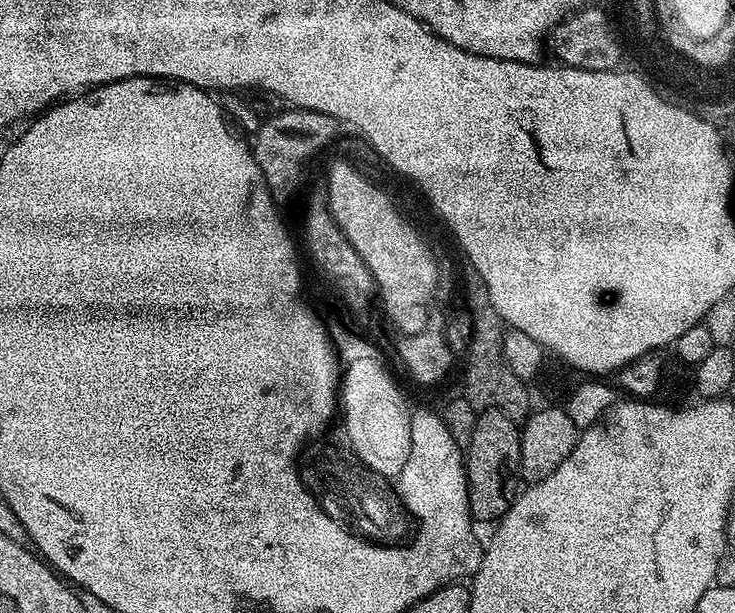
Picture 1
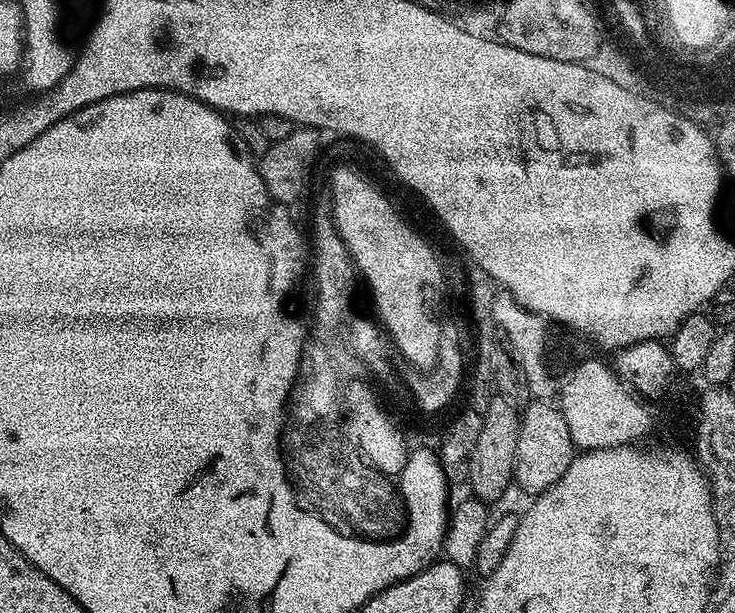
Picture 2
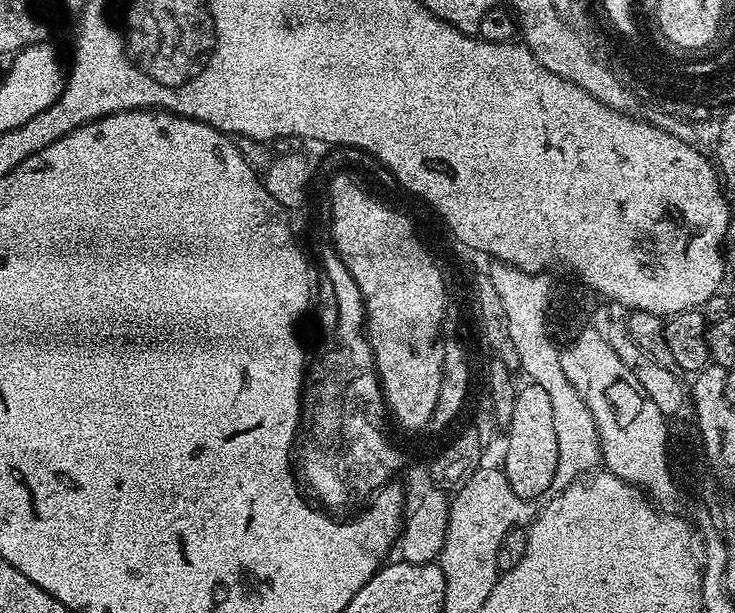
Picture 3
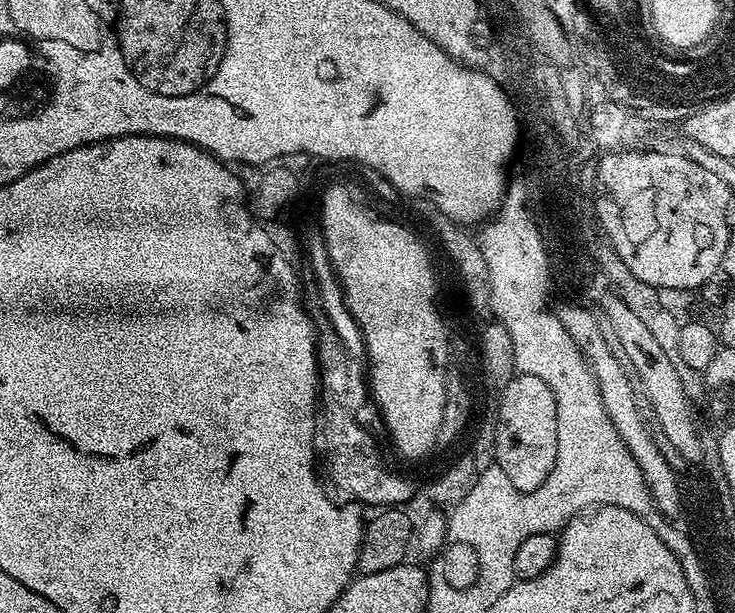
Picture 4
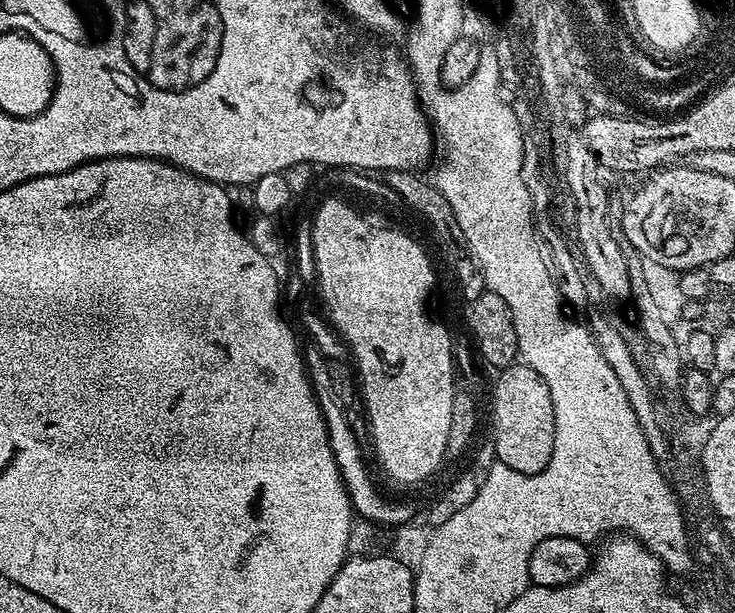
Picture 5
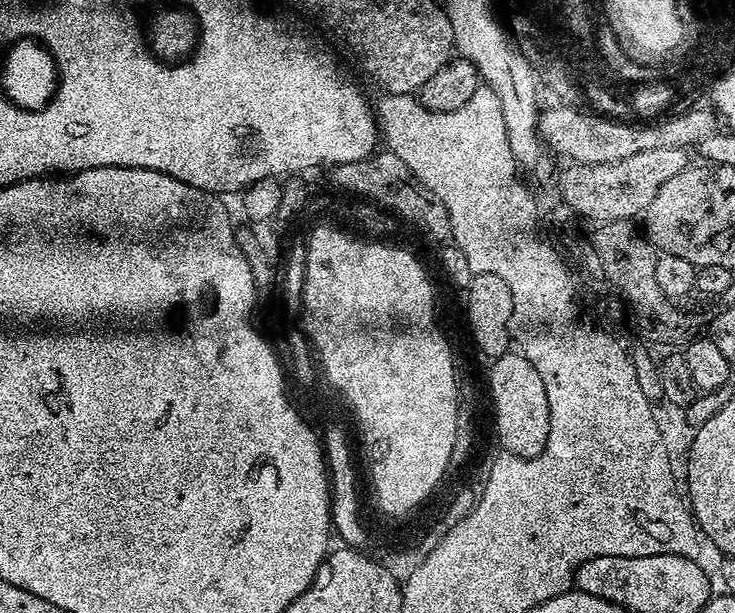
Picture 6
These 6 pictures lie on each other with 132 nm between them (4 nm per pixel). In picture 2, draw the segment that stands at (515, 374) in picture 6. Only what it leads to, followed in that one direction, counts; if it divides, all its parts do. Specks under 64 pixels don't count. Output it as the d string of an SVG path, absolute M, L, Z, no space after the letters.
M536 398L528 405L528 409L520 412L514 484L517 489L520 487L528 498L535 498L560 481L562 474L566 474L572 457L577 455L578 449L570 438L566 418L562 418L555 403Z

